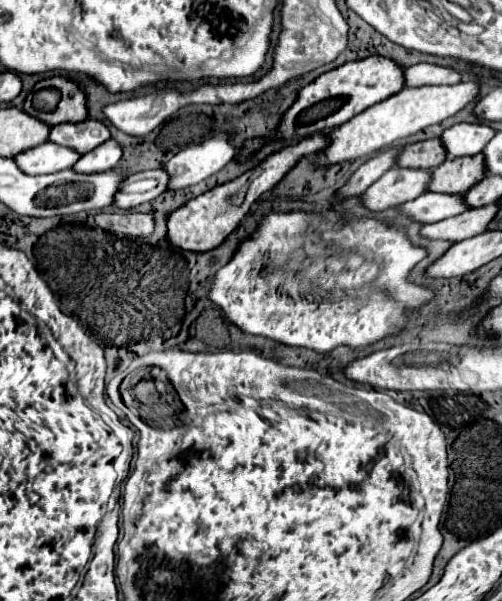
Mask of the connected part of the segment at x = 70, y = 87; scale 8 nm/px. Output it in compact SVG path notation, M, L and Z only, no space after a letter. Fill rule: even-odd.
M55 79L55 81L49 81L49 83L51 83L51 87L61 89L61 101L59 101L57 109L53 113L35 111L33 105L31 105L31 95L27 95L27 99L23 103L23 111L33 115L35 119L43 121L49 127L59 125L59 123L85 121L87 119L87 107L85 107L85 95L81 93L81 89L67 79Z

